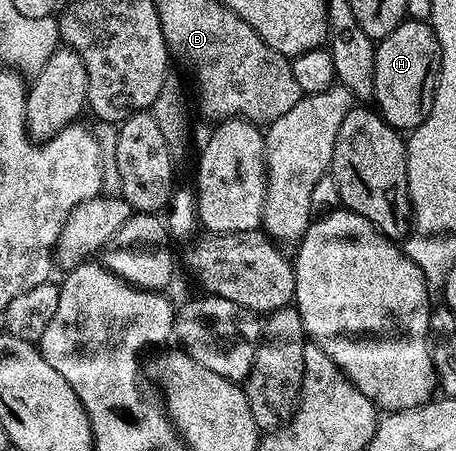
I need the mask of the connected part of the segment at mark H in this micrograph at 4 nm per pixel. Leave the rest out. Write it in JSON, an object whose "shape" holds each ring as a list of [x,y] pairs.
{"shape":[[[406,19],[396,25],[385,37],[376,42],[373,55],[373,96],[377,101],[380,116],[398,131],[412,131],[425,119],[427,112],[427,93],[425,97],[425,84],[429,81],[429,72],[434,72],[435,62],[439,57],[437,38],[433,36],[433,30],[424,21]]]}

